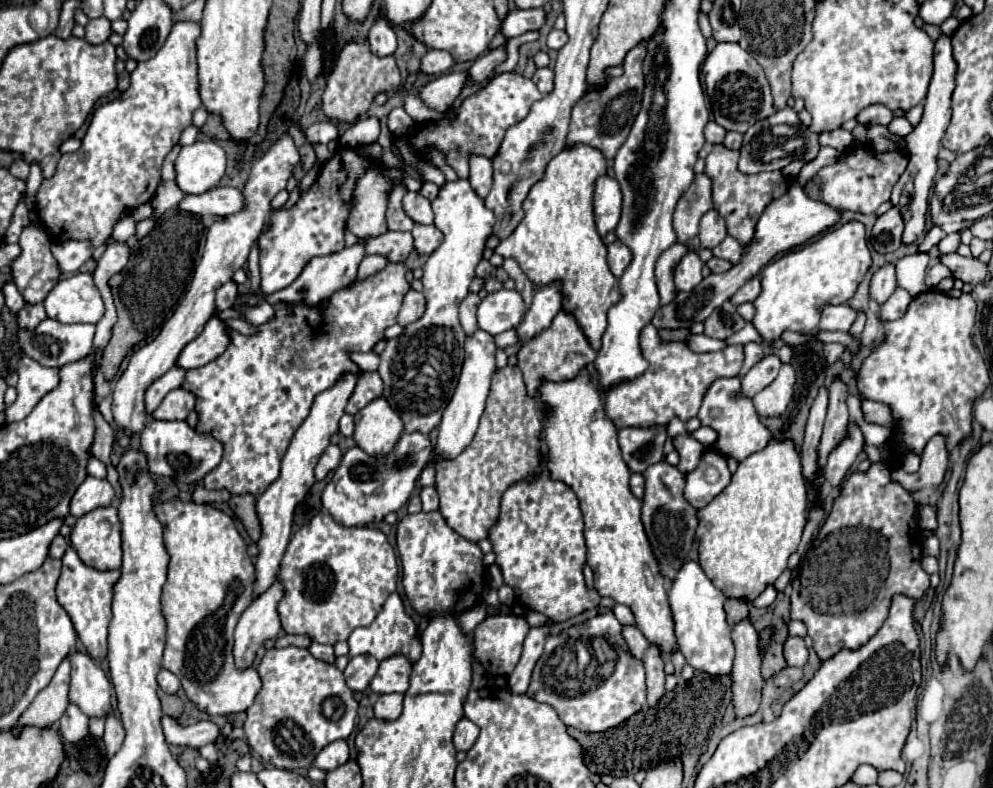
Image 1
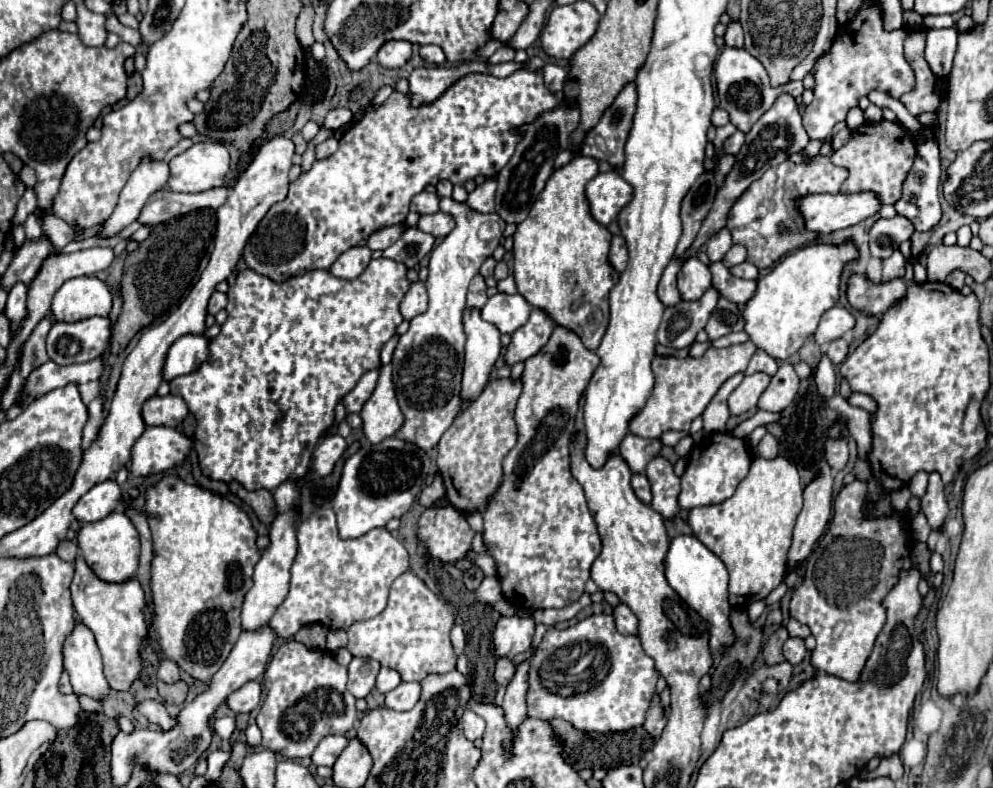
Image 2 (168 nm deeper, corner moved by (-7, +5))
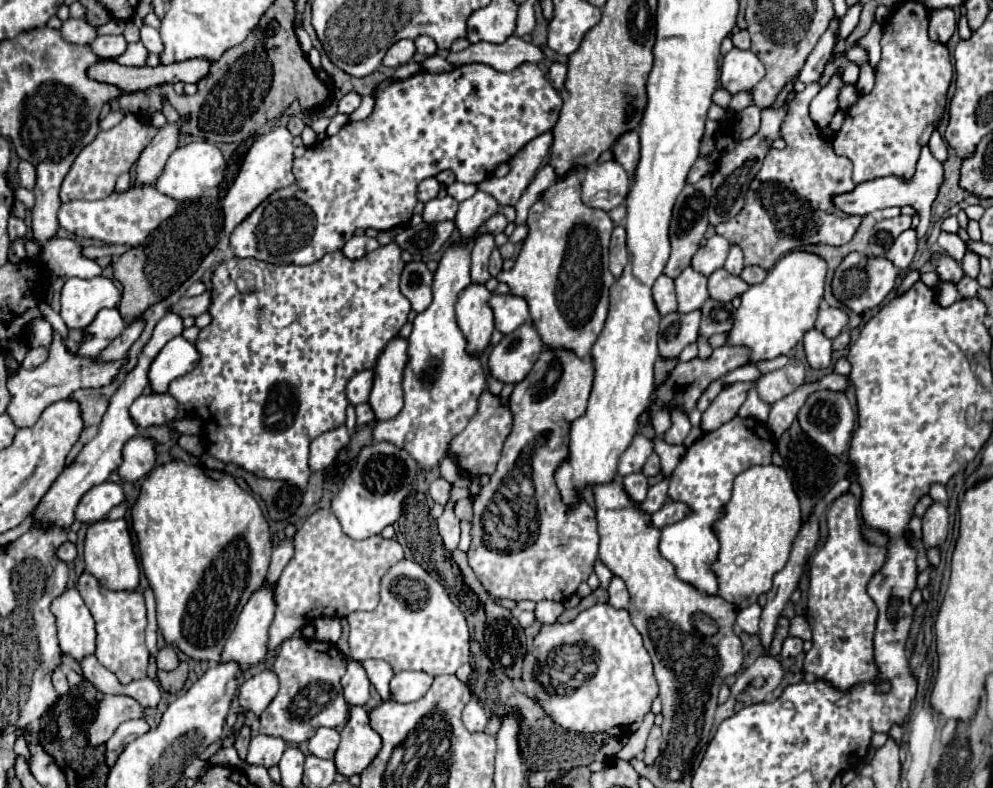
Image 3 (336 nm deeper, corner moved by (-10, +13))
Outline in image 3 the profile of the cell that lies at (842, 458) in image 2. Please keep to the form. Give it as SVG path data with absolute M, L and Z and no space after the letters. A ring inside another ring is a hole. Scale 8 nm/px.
M829 389L815 391L813 395L807 397L805 405L799 409L797 421L799 421L801 431L809 439L817 441L817 445L821 445L827 453L841 455L841 453L845 453L849 449L849 441L851 441L853 425L855 425L855 413L853 413L853 407L851 407L845 393L829 391Z

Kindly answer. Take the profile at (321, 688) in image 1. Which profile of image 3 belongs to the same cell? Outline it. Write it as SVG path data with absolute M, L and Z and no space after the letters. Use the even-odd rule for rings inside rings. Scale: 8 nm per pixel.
M291 637L279 647L273 671L279 677L279 693L261 715L261 733L281 737L289 743L309 741L319 727L343 727L349 717L349 705L343 697L341 677L345 675L345 655L333 643L321 643L305 637Z

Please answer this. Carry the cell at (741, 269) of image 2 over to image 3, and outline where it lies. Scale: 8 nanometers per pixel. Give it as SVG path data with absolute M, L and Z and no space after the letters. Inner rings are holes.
M753 265L753 267L745 267L745 269L743 269L741 279L743 279L745 283L749 283L749 285L757 285L757 283L761 283L761 281L765 279L765 275L767 275L765 269Z

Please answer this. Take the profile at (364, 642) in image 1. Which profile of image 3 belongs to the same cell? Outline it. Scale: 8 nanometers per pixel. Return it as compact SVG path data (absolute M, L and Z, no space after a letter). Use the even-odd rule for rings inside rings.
M401 559L397 565L393 565L381 579L379 597L379 605L373 611L351 613L347 617L351 659L383 659L393 667L393 671L423 671L433 677L455 673L461 665L469 661L469 631L463 613L449 599L443 585L435 577L431 577L419 563L411 559Z

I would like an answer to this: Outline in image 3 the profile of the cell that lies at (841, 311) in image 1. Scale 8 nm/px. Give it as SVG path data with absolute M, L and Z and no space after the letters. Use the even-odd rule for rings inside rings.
M827 307L827 309L819 311L817 321L815 321L815 329L819 329L825 337L835 339L845 329L847 321L849 321L849 317L845 311L835 309L835 307Z

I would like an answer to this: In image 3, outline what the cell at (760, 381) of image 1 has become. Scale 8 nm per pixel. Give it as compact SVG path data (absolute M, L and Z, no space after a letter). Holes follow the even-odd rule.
M733 383L729 387L725 387L709 405L709 409L703 413L701 417L701 431L709 433L713 429L719 429L723 423L731 421L739 407L743 405L747 391L751 389L751 383Z

